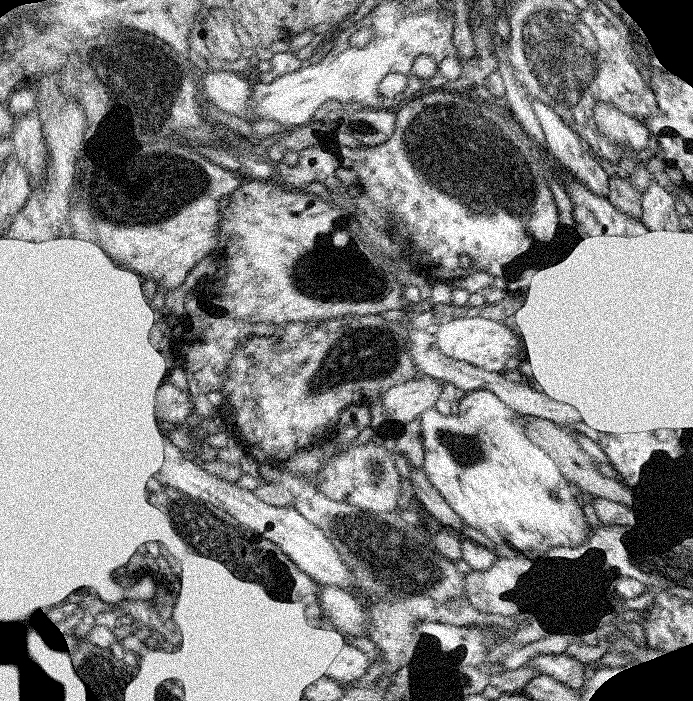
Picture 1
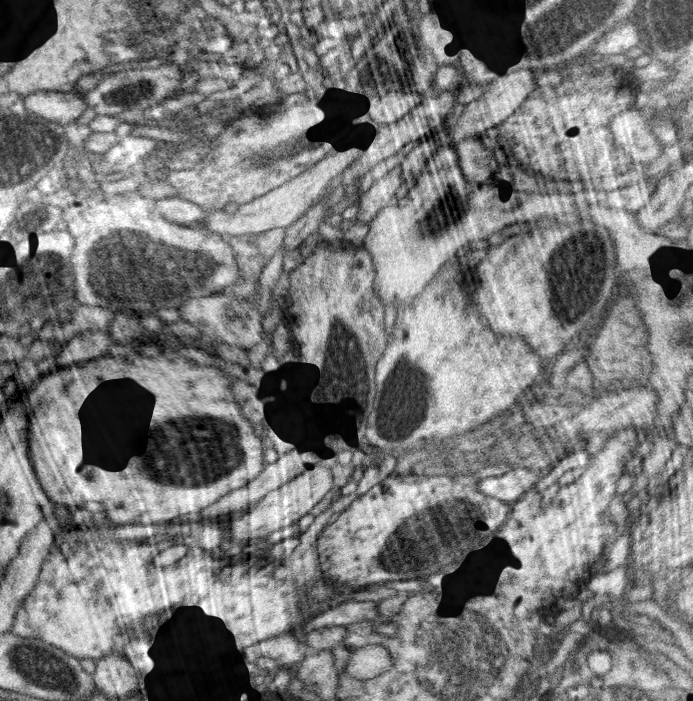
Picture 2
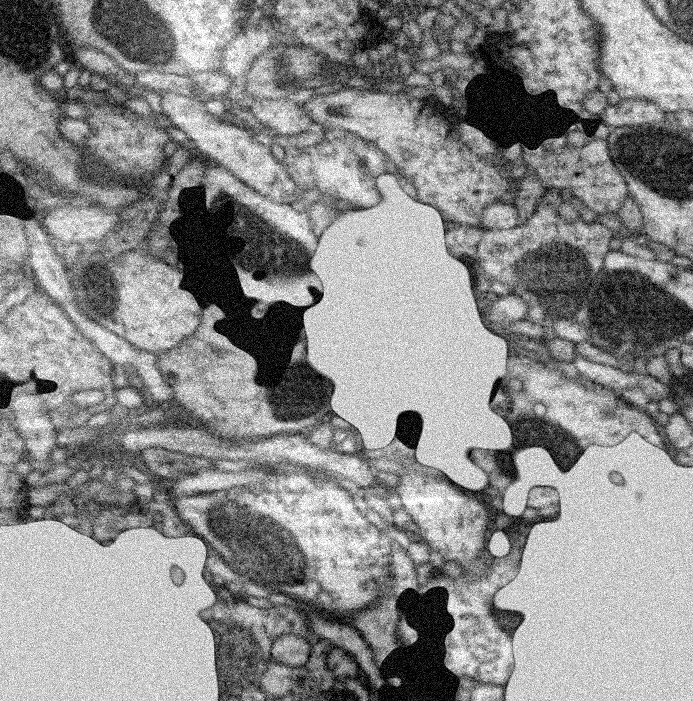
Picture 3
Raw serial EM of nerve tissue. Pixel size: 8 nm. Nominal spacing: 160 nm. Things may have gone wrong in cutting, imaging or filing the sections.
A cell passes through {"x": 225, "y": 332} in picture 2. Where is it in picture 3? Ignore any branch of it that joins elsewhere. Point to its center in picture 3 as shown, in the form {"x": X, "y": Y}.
{"x": 509, "y": 309}

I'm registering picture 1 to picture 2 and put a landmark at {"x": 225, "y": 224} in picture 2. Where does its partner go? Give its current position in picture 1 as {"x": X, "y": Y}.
{"x": 298, "y": 543}

